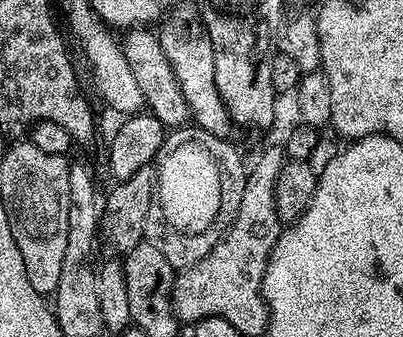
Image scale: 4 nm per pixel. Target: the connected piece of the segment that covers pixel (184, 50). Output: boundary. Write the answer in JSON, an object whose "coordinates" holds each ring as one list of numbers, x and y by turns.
{"coordinates":[[201,23,194,25,186,32,183,40,162,40,164,54,168,54,168,60,172,62,174,72,182,87,184,98,190,104,193,121,197,127,202,128,208,134,216,134,223,138,229,137,230,131,236,128,230,119,230,111,224,106,220,98,220,90,216,88,216,62,212,54,212,42,206,37,206,30]]}

